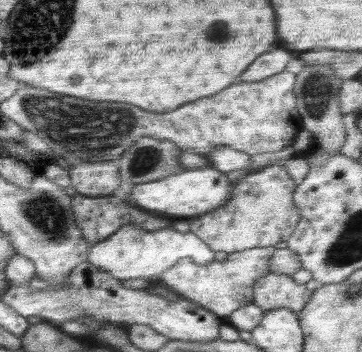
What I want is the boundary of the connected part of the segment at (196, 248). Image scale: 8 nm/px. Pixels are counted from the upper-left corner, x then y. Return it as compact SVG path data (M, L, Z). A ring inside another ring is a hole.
M124 225L114 235L91 247L87 261L90 261L96 269L102 269L116 279L140 277L153 280L184 257L190 257L192 261L204 267L206 263L214 260L214 252L192 232L181 233L172 227L164 227L148 233L138 225Z

